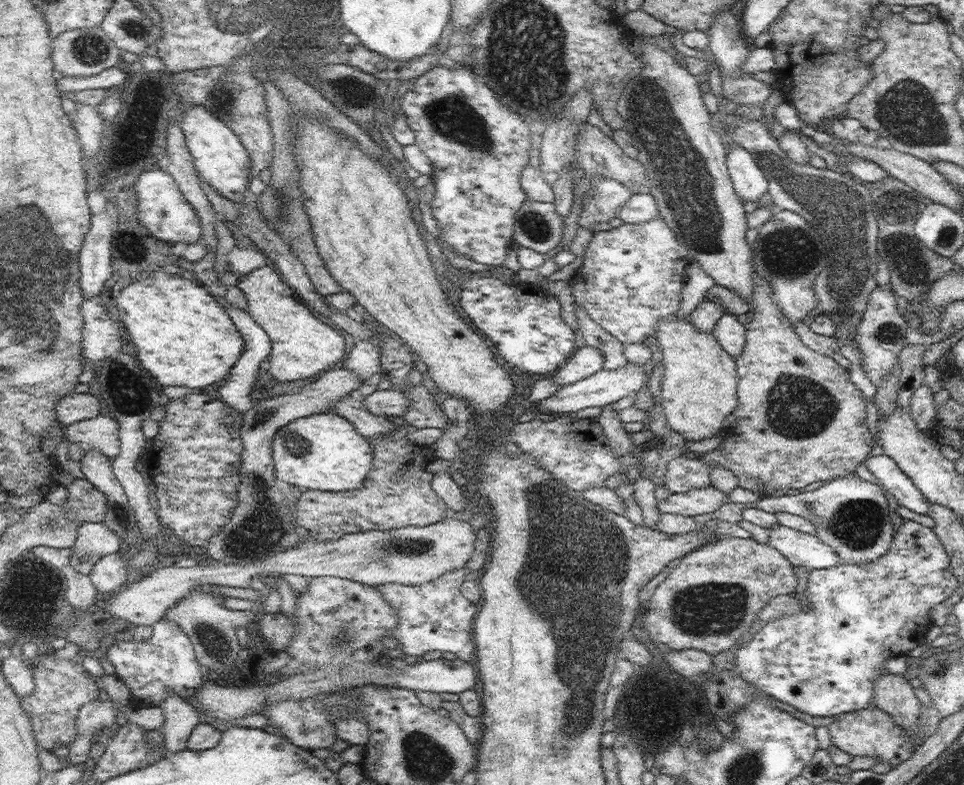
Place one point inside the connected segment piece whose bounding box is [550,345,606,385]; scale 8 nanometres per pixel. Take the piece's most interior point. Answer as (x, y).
(586, 361)

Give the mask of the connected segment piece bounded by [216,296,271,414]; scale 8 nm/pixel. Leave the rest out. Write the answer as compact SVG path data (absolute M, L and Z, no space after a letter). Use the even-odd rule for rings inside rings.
M224 296L222 298L216 298L218 302L226 309L228 316L233 320L236 325L238 333L244 339L244 351L240 355L240 360L234 363L234 367L230 369L228 377L224 378L224 384L218 388L218 398L230 408L230 410L238 410L240 414L246 414L247 410L252 408L252 397L250 397L250 392L252 386L256 383L256 378L258 378L258 370L260 370L260 362L269 356L271 353L271 340L268 334L264 332L257 322L254 322L254 318L250 316L249 312L246 310L241 310L230 304Z

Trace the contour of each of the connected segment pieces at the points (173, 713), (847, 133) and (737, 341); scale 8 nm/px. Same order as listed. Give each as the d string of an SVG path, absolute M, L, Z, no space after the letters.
M170 692L160 707L164 713L164 726L160 731L164 734L165 752L177 753L186 749L192 730L201 721L195 704Z
M849 117L834 119L827 123L825 128L832 129L833 136L840 141L859 142L883 149L891 148L890 141L886 137L876 131L869 130L857 119Z
M724 313L712 332L720 346L736 361L745 350L746 326L738 322L737 315Z

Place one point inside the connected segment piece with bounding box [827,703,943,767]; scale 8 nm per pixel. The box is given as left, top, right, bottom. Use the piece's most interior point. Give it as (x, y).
(868, 732)

